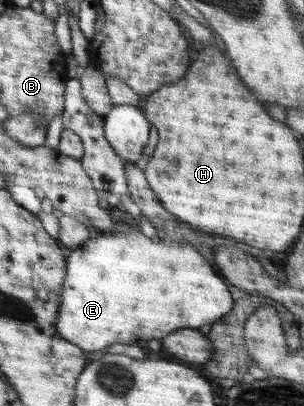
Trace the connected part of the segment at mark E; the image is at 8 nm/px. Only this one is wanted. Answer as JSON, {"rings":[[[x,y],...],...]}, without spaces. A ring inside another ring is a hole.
{"rings":[[[129,228],[124,232],[115,233],[99,233],[93,234],[79,248],[74,249],[67,254],[66,257],[66,274],[63,289],[61,289],[60,304],[56,313],[54,323],[56,333],[69,343],[74,343],[77,347],[85,350],[87,353],[91,351],[103,350],[112,343],[138,343],[141,340],[157,344],[163,337],[167,337],[170,333],[183,328],[196,328],[202,325],[211,325],[219,321],[232,307],[234,299],[231,287],[225,283],[225,279],[217,269],[211,269],[212,263],[203,261],[203,257],[191,247],[191,245],[179,245],[171,239],[149,238],[145,236],[139,228]]]}

